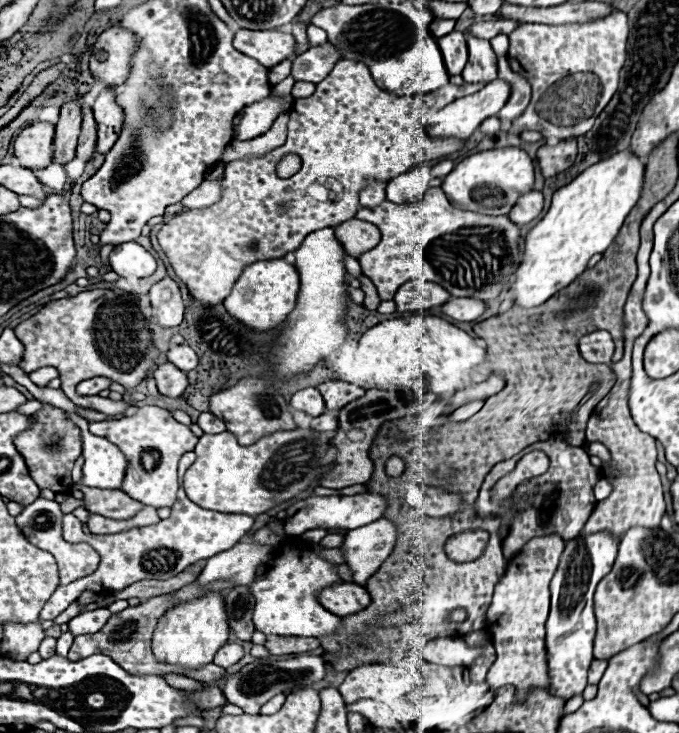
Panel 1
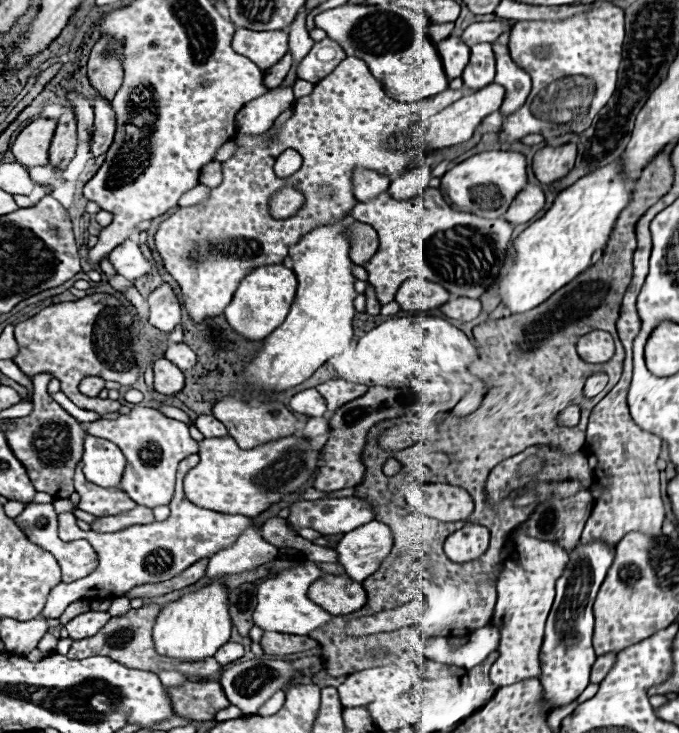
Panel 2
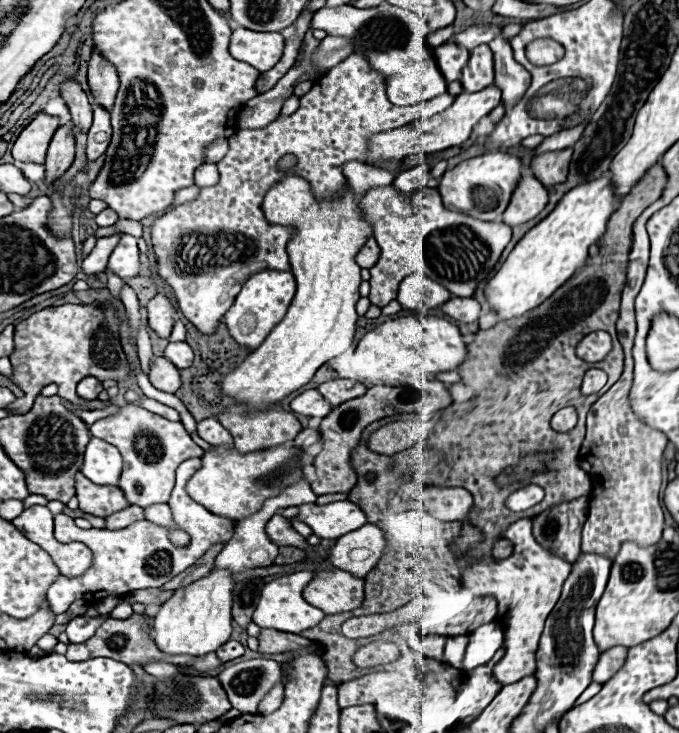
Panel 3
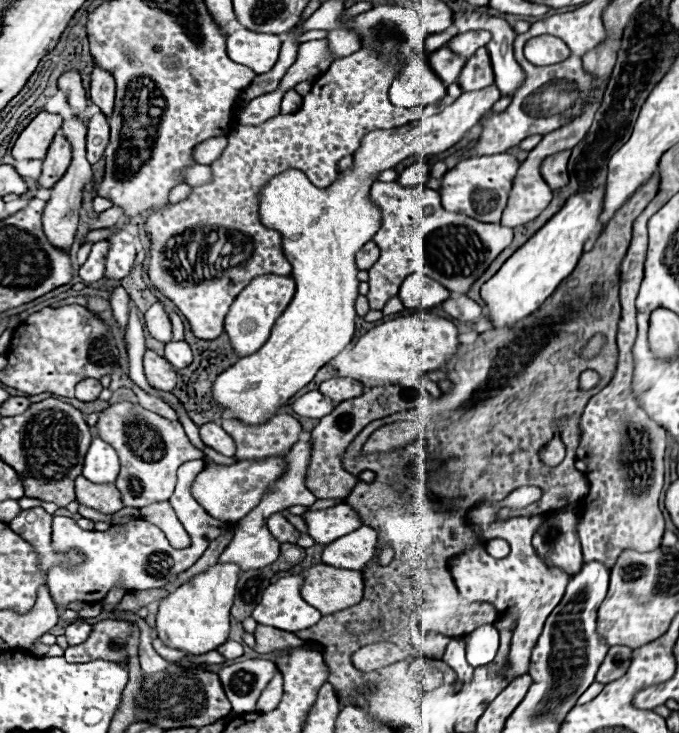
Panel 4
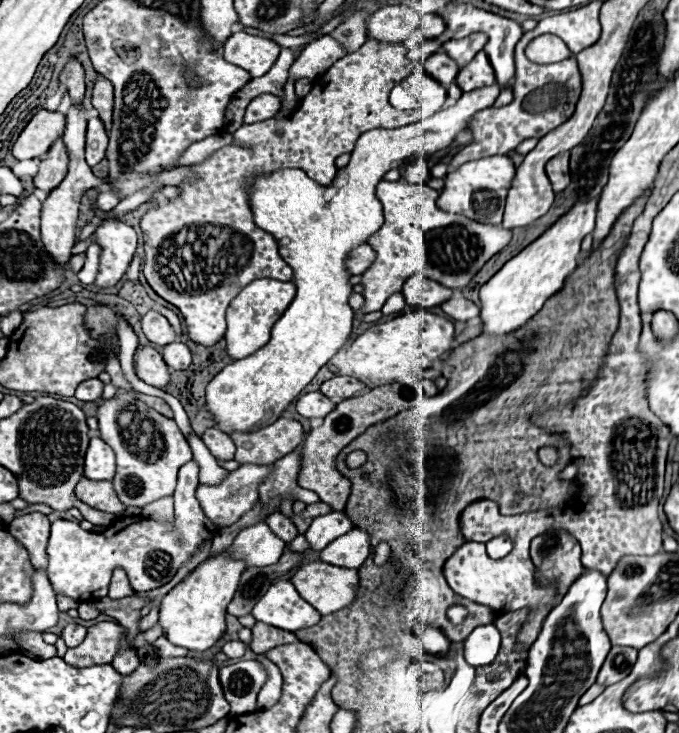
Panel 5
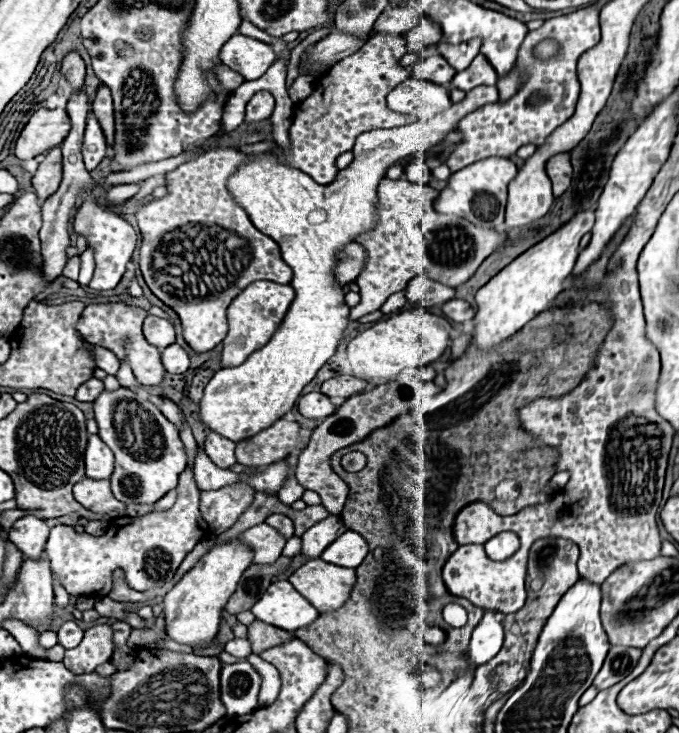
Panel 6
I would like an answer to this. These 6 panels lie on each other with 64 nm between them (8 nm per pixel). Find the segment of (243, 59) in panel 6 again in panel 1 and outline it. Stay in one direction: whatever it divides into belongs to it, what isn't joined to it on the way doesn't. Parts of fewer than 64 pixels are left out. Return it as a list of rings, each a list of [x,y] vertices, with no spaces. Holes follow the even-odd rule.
[[[238,30],[234,36],[238,52],[272,68],[294,54],[294,38],[280,30]]]

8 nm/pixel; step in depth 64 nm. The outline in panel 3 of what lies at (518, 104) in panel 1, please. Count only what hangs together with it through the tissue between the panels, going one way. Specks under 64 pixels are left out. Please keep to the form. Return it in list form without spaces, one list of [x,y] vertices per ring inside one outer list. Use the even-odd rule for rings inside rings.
[[[502,30],[490,42],[490,50],[494,54],[494,68],[496,68],[494,86],[502,90],[502,102],[506,104],[506,108],[512,108],[526,92],[530,84],[530,74],[514,60],[510,40],[504,38]]]

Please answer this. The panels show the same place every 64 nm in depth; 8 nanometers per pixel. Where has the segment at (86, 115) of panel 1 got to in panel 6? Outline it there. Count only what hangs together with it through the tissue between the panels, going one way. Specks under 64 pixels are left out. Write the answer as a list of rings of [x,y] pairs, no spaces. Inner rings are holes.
[[[68,52],[64,56],[60,72],[62,72],[62,76],[68,78],[68,82],[72,84],[74,90],[80,90],[84,86],[84,60],[80,58],[78,52]]]

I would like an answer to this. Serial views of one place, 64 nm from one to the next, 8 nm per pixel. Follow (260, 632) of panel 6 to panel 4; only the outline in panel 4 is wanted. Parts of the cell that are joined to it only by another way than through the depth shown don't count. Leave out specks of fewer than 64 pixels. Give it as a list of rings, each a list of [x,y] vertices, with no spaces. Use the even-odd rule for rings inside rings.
[[[262,624],[256,626],[254,636],[256,636],[254,650],[260,652],[260,654],[276,652],[276,650],[282,650],[282,648],[296,648],[296,646],[304,646],[306,644],[304,640],[300,640],[292,632],[282,632],[278,628],[266,628]]]

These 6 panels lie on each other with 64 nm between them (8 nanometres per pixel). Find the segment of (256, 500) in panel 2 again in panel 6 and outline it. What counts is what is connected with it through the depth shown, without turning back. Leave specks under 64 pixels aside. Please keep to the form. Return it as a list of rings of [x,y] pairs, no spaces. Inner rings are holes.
[[[246,482],[230,484],[218,490],[200,492],[200,512],[212,534],[222,534],[232,528],[238,516],[252,504],[254,488]]]

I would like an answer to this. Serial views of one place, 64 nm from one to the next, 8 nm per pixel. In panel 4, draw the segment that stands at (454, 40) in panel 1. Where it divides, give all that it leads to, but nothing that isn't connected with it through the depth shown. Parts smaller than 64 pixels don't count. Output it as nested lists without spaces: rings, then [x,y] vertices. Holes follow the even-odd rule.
[[[440,48],[440,50],[432,52],[428,56],[428,62],[430,62],[430,68],[442,78],[442,82],[446,86],[450,86],[452,82],[456,82],[458,74],[460,74],[460,70],[464,66],[464,58],[456,56],[448,48]]]

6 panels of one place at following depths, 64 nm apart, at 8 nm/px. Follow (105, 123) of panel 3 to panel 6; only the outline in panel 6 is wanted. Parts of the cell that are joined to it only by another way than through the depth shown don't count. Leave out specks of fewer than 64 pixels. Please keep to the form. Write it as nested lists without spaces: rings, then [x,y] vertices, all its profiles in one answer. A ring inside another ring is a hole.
[[[90,118],[82,140],[82,160],[88,170],[94,170],[102,162],[102,158],[106,158],[106,140],[98,120]]]

